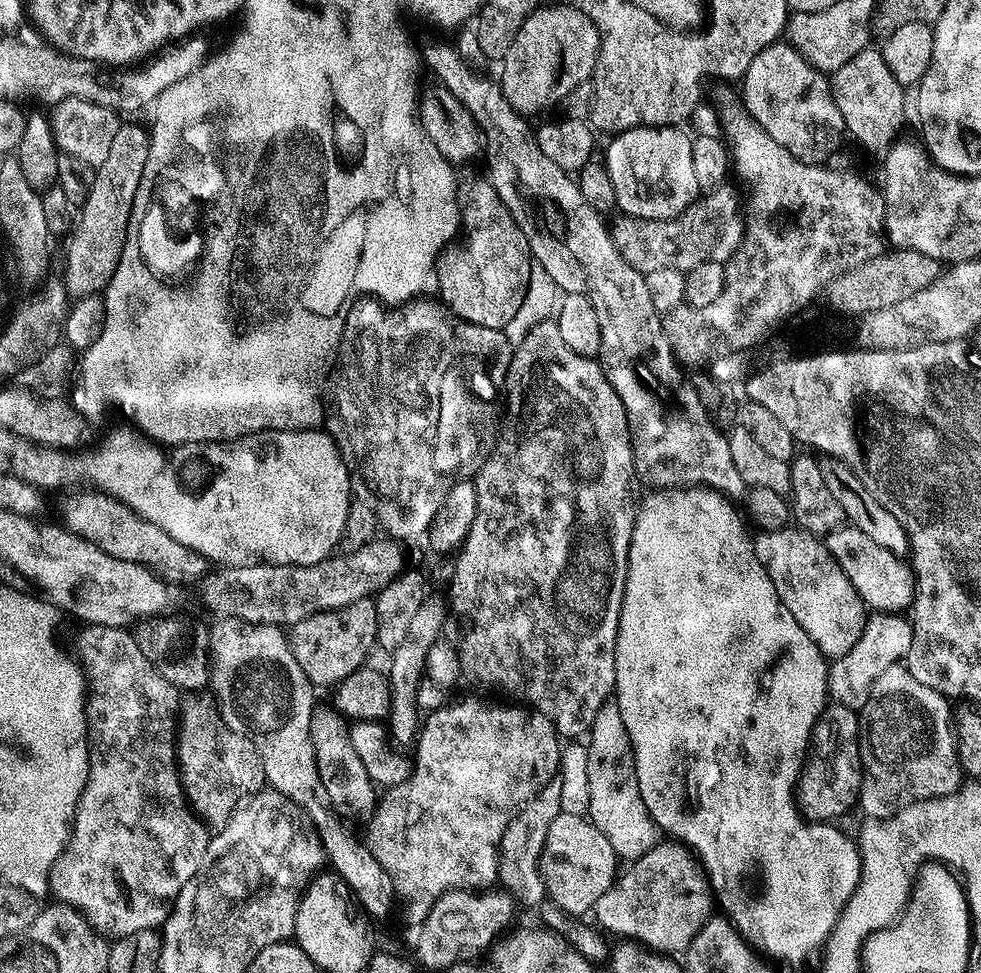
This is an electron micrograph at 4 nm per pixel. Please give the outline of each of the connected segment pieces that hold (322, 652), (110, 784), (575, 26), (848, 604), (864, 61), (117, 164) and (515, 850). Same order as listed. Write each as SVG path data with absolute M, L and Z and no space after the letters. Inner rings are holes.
M371 599L359 600L345 608L333 608L307 616L302 622L291 625L290 643L298 666L302 666L306 678L313 686L320 686L320 684L339 685L341 680L354 674L354 670L365 667L367 660L364 659L367 658L368 651L377 647L375 603Z
M84 624L81 629L81 632L76 636L77 657L75 656L75 659L78 661L78 667L86 681L84 713L88 719L88 777L86 778L86 786L78 798L76 813L72 816L72 831L68 833L64 849L48 875L48 887L51 895L59 903L68 904L77 912L81 912L91 928L96 929L105 937L119 938L126 934L134 934L138 930L159 929L163 925L164 921L168 919L168 913L172 911L172 902L178 898L182 886L186 886L186 882L190 882L190 878L194 878L194 874L203 866L210 832L204 821L192 811L188 799L184 796L184 787L180 785L180 770L176 763L176 741L178 739L177 716L180 710L181 689L176 688L166 678L162 678L160 669L155 668L148 661L146 654L142 654L142 650L138 650L135 635L128 628ZM90 800L118 800L124 804L118 804L112 810L102 810L102 808L92 808Z
M567 4L552 8L537 7L523 22L502 57L498 83L503 97L516 113L525 118L555 103L557 105L570 90L591 77L599 49L597 28L580 11Z
M789 526L777 532L760 532L755 537L754 547L758 554L758 562L766 570L770 582L774 582L774 590L778 590L778 598L790 614L794 614L794 622L810 634L810 642L818 646L818 650L826 658L835 658L846 654L858 638L862 638L864 633L864 622L866 619L866 605L858 594L858 590L846 578L842 566L828 552L828 545L819 536L812 536L799 526Z
M879 47L863 48L846 66L831 73L832 98L842 114L847 135L852 136L864 148L877 154L892 147L901 135L900 127L904 124L904 92L905 85L890 74L886 66L886 58Z
M121 123L120 129L111 143L110 154L101 165L95 167L94 182L86 194L86 198L79 205L78 215L74 220L74 227L67 237L68 253L64 256L64 273L62 279L64 289L69 297L81 298L103 293L108 287L110 278L118 266L118 262L124 253L126 238L128 237L128 223L130 214L134 210L134 198L138 194L140 179L144 177L146 170L146 158L150 158L150 132L147 127L140 124Z
M553 778L539 796L525 804L516 816L508 823L502 834L500 843L500 856L496 860L496 874L498 884L507 895L511 896L517 905L525 904L532 908L535 904L545 903L546 893L544 883L540 877L540 854L544 849L546 834L554 818L558 818L560 799L562 798L562 782Z

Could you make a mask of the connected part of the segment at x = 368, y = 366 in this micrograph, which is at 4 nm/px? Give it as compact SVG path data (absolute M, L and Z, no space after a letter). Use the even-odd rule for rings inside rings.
M357 298L348 305L344 312L344 329L340 335L340 346L334 353L336 365L333 366L332 377L328 380L328 409L323 409L322 412L323 427L326 429L328 435L332 437L332 441L338 446L340 457L348 471L348 477L352 483L353 497L362 502L366 502L366 506L370 506L370 510L376 515L377 525L383 531L385 528L388 531L385 533L388 534L396 534L392 532L427 533L429 526L432 524L434 514L438 514L438 506L442 506L442 502L446 498L448 491L455 486L457 480L466 480L475 477L480 467L488 461L488 455L491 454L492 447L496 445L497 433L489 430L490 416L488 414L484 416L479 410L468 412L468 410L472 410L472 406L475 404L482 404L482 410L484 410L484 404L490 404L490 402L484 403L484 394L482 392L472 392L474 394L473 402L468 398L466 392L462 392L462 386L456 384L456 378L452 378L450 372L442 374L442 370L446 366L450 366L452 360L456 360L456 356L460 356L460 352L462 352L468 358L472 358L472 356L478 354L476 358L484 358L484 362L486 362L486 366L490 370L496 371L497 368L497 373L503 374L508 370L508 364L512 360L512 353L514 351L513 345L511 343L508 345L508 340L504 337L505 333L501 329L479 328L473 324L468 324L467 321L460 320L448 308L447 304L436 298L433 298L433 300L428 299L432 298L412 298L399 306L387 308L381 301L375 298ZM426 372L428 372L428 376L432 376L430 378L430 380L434 380L432 384L438 386L438 390L442 390L442 392L438 392L438 396L430 396L430 398L446 398L444 400L438 400L438 402L442 402L442 404L438 404L438 408L434 408L434 400L432 400L432 408L430 408L430 418L432 420L430 422L426 422Z

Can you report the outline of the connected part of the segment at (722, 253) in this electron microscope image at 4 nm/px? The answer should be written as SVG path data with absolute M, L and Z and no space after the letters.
M725 186L715 192L697 199L675 220L643 220L627 214L617 215L617 220L610 224L612 242L618 254L634 270L647 274L650 270L678 270L686 273L694 270L694 266L702 266L702 262L718 262L727 264L729 258L740 248L740 240L744 237L744 220L741 205L736 205L736 196Z

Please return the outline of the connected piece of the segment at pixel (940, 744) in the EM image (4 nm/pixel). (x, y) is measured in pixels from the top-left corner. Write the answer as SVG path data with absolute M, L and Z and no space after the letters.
M903 663L892 664L886 670L882 670L882 674L874 682L874 686L870 690L870 698L866 702L866 706L862 709L862 735L860 738L860 762L864 766L864 777L862 778L862 786L860 787L860 799L858 801L859 811L864 811L865 817L874 820L885 820L894 814L898 814L906 806L917 804L923 800L929 800L935 796L945 796L950 792L955 792L962 783L962 769L960 767L960 759L956 756L956 734L952 727L953 713L950 711L949 701L941 692L930 690L930 686L922 686L922 682L918 682L918 678L914 678L914 674L908 672L907 667Z

